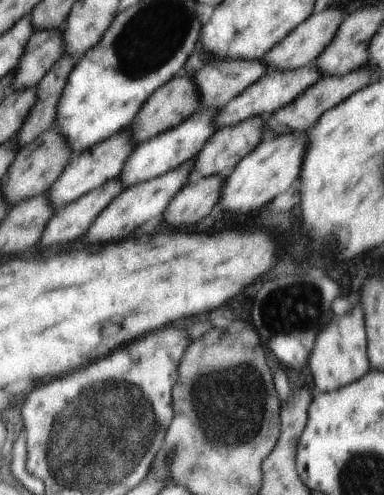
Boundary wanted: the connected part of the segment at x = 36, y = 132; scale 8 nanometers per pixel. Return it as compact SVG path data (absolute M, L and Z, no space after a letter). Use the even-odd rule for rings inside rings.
M64 53L37 83L37 102L16 135L19 149L55 125L58 102L61 100L70 72L76 64L74 59Z

